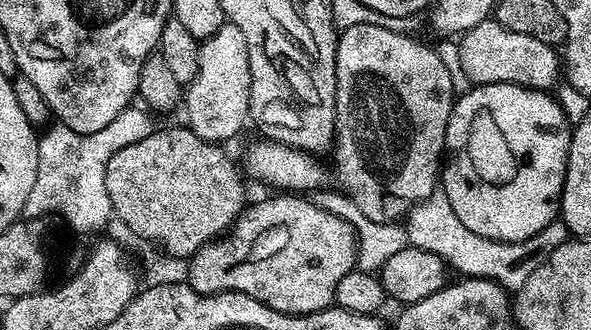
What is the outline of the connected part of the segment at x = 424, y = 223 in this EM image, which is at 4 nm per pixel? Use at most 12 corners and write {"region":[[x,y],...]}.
{"region":[[437,193],[408,242],[469,279],[515,293],[569,242],[563,221],[517,243],[478,237]]}

